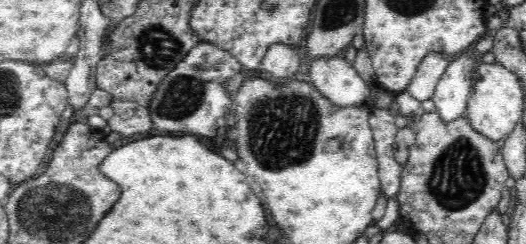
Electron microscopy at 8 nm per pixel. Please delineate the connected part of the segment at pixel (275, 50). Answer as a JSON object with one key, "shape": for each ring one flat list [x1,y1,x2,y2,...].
{"shape":[[269,43,260,58,260,69,269,72,272,78,293,77,299,69,300,55,298,46]]}

